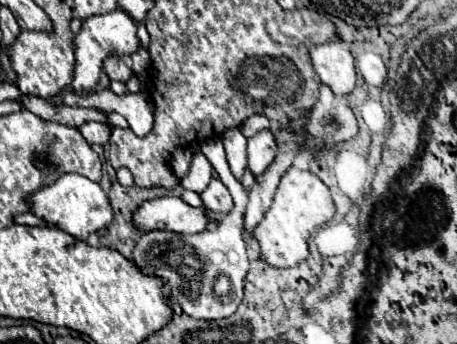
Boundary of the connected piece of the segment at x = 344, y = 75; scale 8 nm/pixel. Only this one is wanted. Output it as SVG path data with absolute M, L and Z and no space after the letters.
M334 40L310 48L310 58L320 82L326 84L336 96L346 96L356 88L354 56L346 42Z

